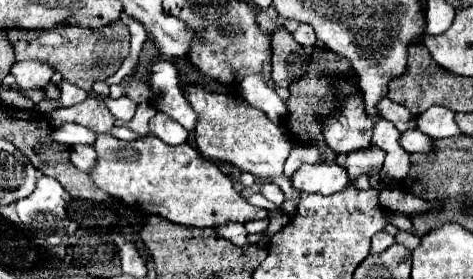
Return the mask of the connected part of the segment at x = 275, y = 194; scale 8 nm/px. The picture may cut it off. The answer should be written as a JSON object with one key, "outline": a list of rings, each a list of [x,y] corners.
{"outline":[[[264,183],[264,185],[260,187],[260,193],[262,193],[268,201],[272,201],[276,207],[284,201],[284,193],[282,193],[282,189],[280,189],[278,185],[274,185],[274,183]]]}

